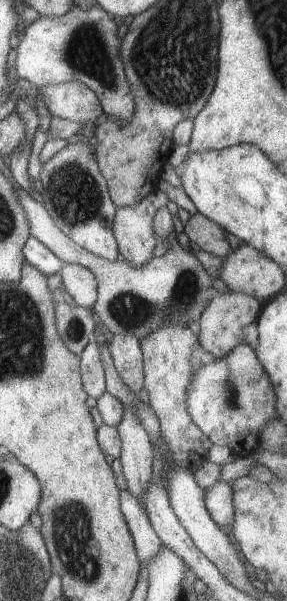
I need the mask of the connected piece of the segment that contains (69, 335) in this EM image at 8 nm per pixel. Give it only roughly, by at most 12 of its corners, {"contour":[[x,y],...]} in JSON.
{"contour":[[54,303],[61,342],[79,357],[94,341],[91,309]]}

